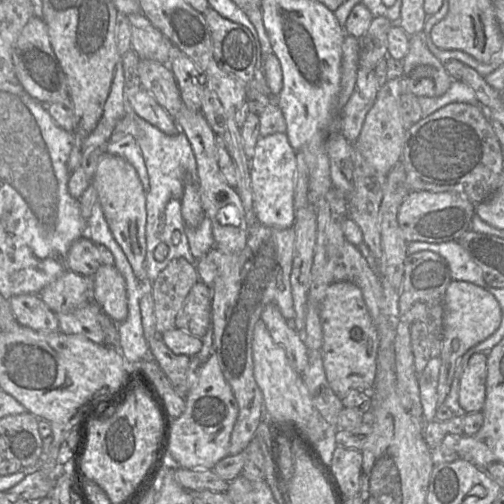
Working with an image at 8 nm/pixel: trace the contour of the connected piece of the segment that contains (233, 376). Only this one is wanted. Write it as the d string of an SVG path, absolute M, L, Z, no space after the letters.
M255 221L248 227L247 243L243 250L222 252L214 246L207 251L204 259L196 259L198 277L211 289L212 346L238 409L228 455L235 455L245 449L260 423L265 421L262 392L253 374L253 330L267 304L275 304L285 319L294 319L290 282L294 241L293 227L281 229Z

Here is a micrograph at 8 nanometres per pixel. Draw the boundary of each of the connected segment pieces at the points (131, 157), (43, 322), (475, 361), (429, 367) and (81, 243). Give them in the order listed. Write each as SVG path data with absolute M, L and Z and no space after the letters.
M113 131L110 140L104 145L103 151L127 160L136 169L143 186L149 187L144 157L136 138L131 133Z
M26 294L9 299L11 310L19 325L40 332L58 330L57 315L44 303L39 294Z
M474 353L459 381L459 404L465 414L481 412L486 398L487 353Z
M442 358L431 359L418 376L423 415L426 421L434 421L438 404L438 380Z
M85 235L71 245L67 255L67 270L92 278L99 268L96 245Z

